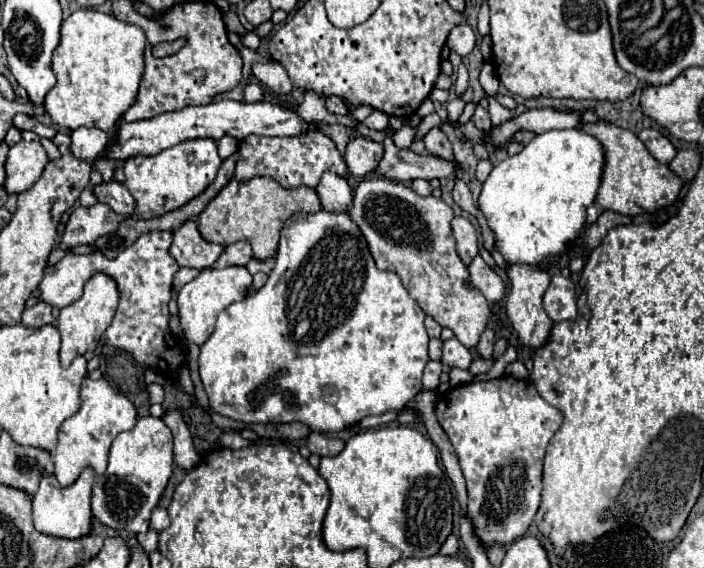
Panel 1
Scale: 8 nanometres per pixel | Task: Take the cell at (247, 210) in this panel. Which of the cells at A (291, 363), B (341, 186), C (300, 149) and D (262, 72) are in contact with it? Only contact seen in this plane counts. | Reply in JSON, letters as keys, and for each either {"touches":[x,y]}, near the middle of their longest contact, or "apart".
{"A":{"touches":[287,220]},"B":{"touches":[318,198]},"C":{"touches":[275,181]},"D":"apart"}

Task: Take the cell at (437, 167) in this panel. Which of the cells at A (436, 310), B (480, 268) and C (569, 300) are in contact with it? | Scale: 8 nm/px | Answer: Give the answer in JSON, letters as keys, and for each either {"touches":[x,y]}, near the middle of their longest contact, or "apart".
{"A":{"touches":[393,179]},"B":"apart","C":"apart"}

